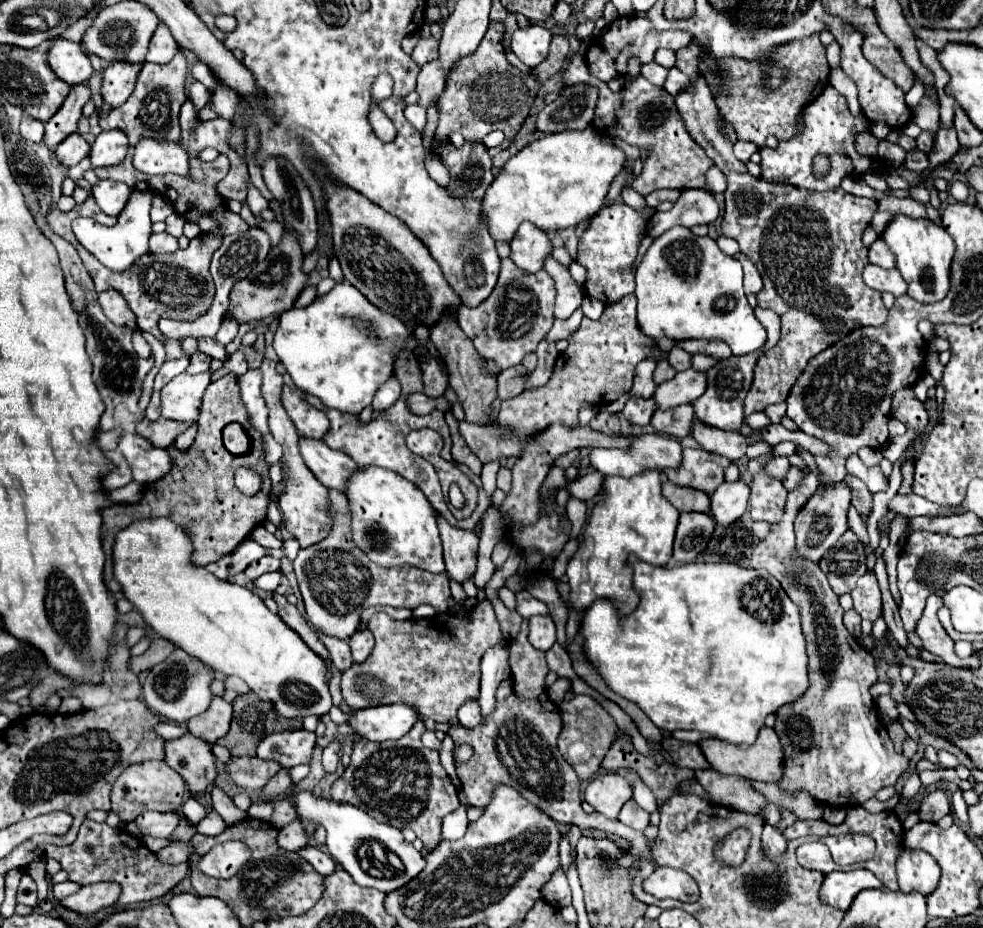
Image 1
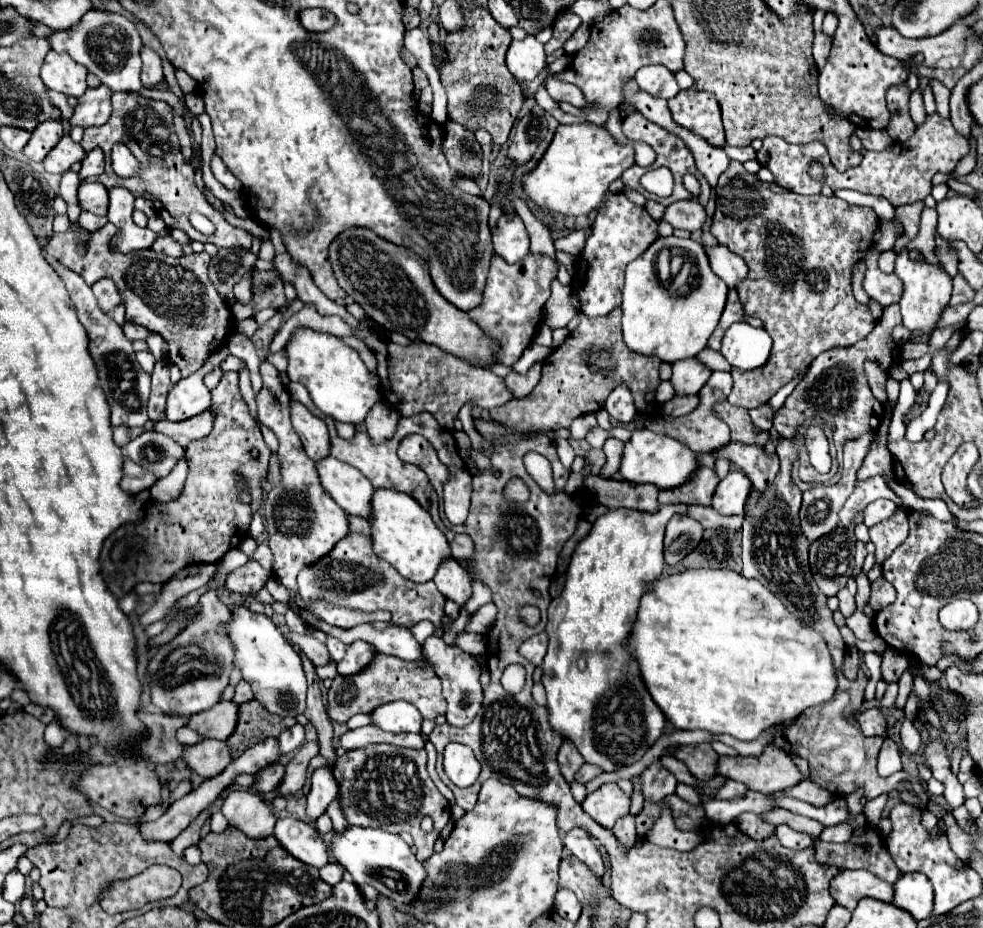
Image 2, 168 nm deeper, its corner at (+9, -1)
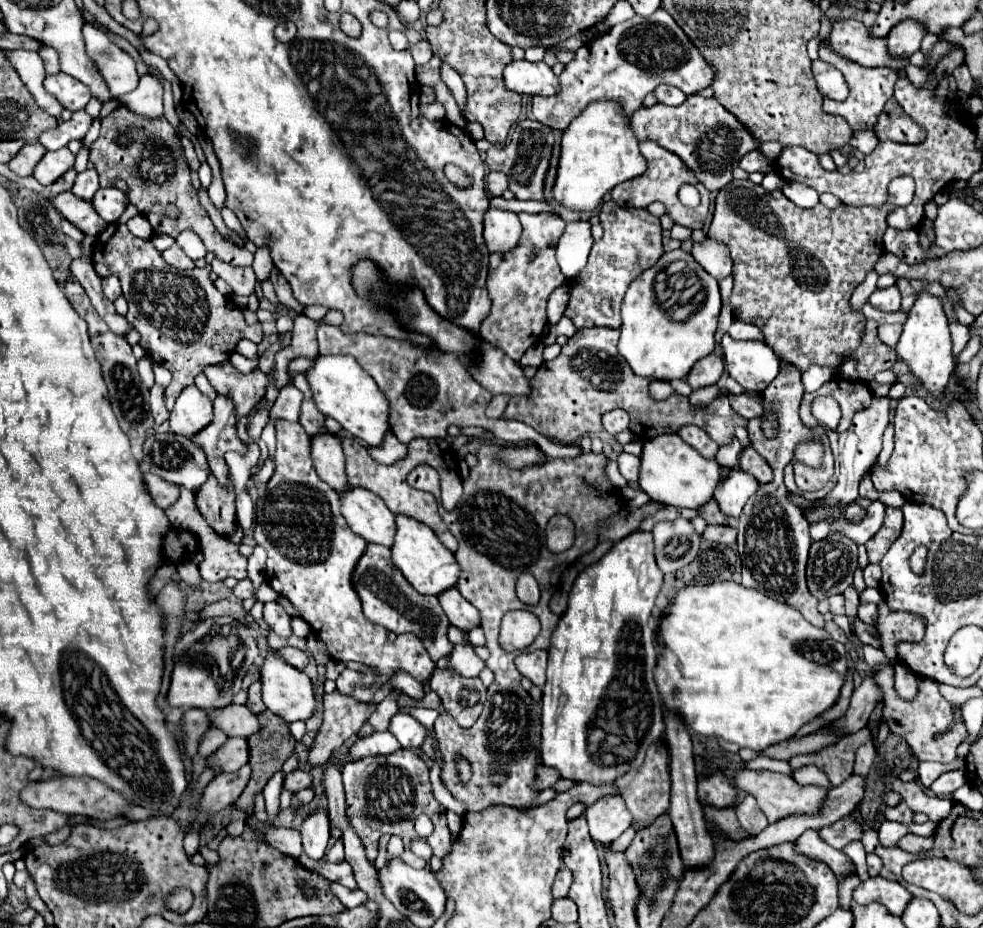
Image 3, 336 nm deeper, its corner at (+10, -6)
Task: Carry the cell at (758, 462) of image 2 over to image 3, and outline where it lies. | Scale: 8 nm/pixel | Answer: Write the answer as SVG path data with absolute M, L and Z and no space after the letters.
M746 447L740 453L740 469L748 475L754 475L758 479L758 483L768 483L772 479L772 471L770 465L766 463L766 459L762 459L762 455L758 455L756 449Z

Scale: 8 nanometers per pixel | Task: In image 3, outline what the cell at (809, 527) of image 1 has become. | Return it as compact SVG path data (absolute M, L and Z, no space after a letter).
M874 397L872 407L858 411L858 415L854 415L850 429L840 435L840 457L838 457L840 459L840 477L838 477L838 483L836 483L834 491L830 491L826 497L822 497L818 501L812 501L812 505L818 505L818 509L820 507L834 507L836 503L838 503L838 507L844 507L844 505L848 505L848 501L852 503L858 497L860 477L868 469L872 469L872 465L876 463L876 457L882 449L882 433L890 423L888 415L890 415L890 403L886 397Z

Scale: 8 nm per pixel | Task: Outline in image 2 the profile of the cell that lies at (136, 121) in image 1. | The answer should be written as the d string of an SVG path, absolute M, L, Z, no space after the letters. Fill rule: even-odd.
M115 92L111 96L111 118L107 120L107 124L103 126L91 126L85 128L85 136L81 140L81 146L85 150L93 150L93 148L101 148L105 158L109 158L109 152L113 148L113 144L123 142L127 144L127 148L131 150L131 154L135 154L135 158L139 160L141 172L135 178L119 178L117 174L113 174L113 168L109 164L109 160L105 162L105 172L101 176L95 178L95 182L101 182L107 188L113 186L125 186L129 188L135 196L143 196L149 198L155 204L157 212L167 212L167 214L159 214L165 220L165 226L169 230L173 228L181 228L185 230L191 240L197 242L211 242L217 248L241 248L241 250L249 250L253 236L245 230L233 228L231 224L225 222L225 218L207 202L207 198L197 190L195 186L195 172L191 168L191 164L185 164L181 152L179 152L179 142L177 142L177 134L173 128L173 114L171 114L171 106L167 102L155 102L151 98L141 98L135 92ZM131 110L145 110L145 126L141 126L139 122L135 122L135 114ZM189 212L201 212L203 216L207 216L213 224L215 224L215 234L213 236L203 236L201 232L197 232L191 224L189 224Z

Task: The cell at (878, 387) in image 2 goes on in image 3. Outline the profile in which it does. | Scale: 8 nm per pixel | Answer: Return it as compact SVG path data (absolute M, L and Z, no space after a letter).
M868 321L866 331L862 337L862 343L858 351L854 353L854 359L858 359L858 377L860 381L872 381L876 373L890 369L896 363L896 353L890 351L876 335L878 323Z

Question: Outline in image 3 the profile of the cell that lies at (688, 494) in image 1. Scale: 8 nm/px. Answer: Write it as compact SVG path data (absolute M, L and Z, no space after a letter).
M708 525L704 529L702 537L708 541L714 541L714 543L732 545L732 543L736 543L736 527L734 525Z

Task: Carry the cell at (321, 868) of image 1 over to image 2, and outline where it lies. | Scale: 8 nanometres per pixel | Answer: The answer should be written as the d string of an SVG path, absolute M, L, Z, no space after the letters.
M331 862L331 864L323 866L323 868L319 868L319 874L321 874L321 880L323 880L323 882L327 882L327 884L335 886L337 882L341 882L341 880L343 880L345 870L343 870L343 866L339 866L339 864Z

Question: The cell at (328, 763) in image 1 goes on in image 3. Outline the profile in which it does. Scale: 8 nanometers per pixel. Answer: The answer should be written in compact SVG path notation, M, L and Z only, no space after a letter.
M316 807L300 827L302 835L302 845L304 851L312 859L320 859L326 855L326 845L330 839L330 821L328 821L328 811L324 807Z

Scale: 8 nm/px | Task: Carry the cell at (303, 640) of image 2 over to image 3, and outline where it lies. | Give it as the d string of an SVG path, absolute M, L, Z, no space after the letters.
M284 647L282 649L282 657L290 663L290 665L294 665L294 667L298 667L298 669L304 669L306 665L308 665L308 653L306 651L302 651L302 649L296 649L296 647Z

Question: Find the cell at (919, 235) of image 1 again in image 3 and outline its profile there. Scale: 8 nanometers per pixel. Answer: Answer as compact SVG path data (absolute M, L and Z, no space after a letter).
M918 291L916 301L912 309L908 311L908 319L904 323L900 341L896 345L896 353L910 371L918 377L918 381L934 395L940 397L944 391L950 373L954 371L954 359L952 359L952 341L948 331L948 317L944 313L942 299L936 295L930 295L928 291Z

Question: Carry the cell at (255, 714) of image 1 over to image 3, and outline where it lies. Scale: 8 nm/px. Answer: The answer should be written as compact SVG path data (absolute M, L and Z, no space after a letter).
M262 711L262 713L258 713L258 721L260 721L260 731L258 733L254 733L254 735L250 735L246 741L248 741L248 749L250 749L250 767L252 767L252 779L250 779L250 783L248 783L248 787L244 789L244 793L238 797L238 801L236 801L236 807L238 809L244 809L244 811L248 811L248 815L252 815L252 809L254 809L254 793L258 793L258 791L262 791L262 787L266 785L266 781L272 777L272 773L274 771L278 771L278 767L292 755L292 751L294 751L294 743L296 743L296 739L292 737L292 733L290 733L290 729L286 731L286 721L284 719L280 719L278 715L274 715L272 711Z

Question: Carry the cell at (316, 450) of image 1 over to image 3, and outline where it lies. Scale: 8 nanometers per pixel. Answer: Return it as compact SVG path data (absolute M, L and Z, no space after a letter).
M350 487L348 491L340 491L338 495L340 495L342 515L354 533L364 537L370 543L382 543L382 545L390 547L390 543L394 539L396 515L382 503L382 499L378 499L378 495L374 495L372 491L366 491L364 487Z

